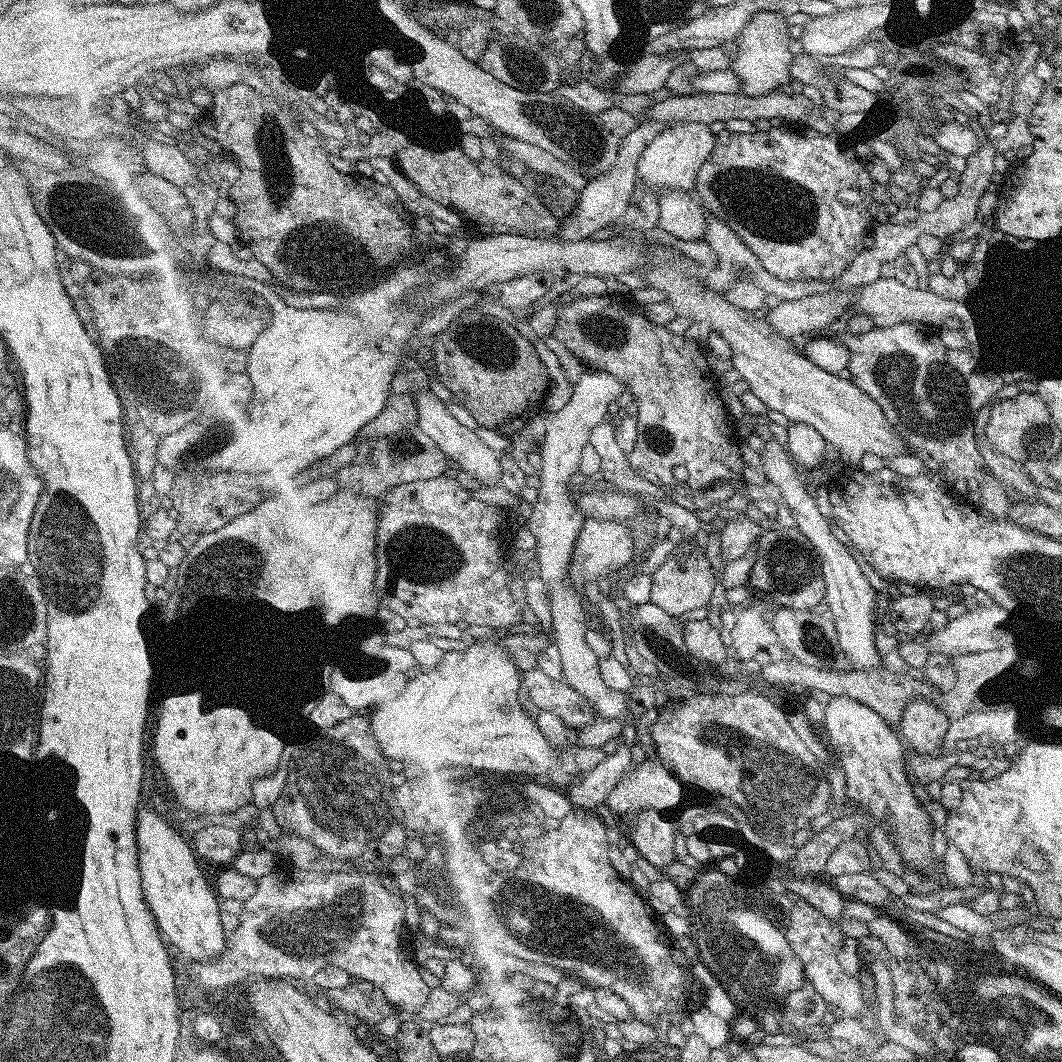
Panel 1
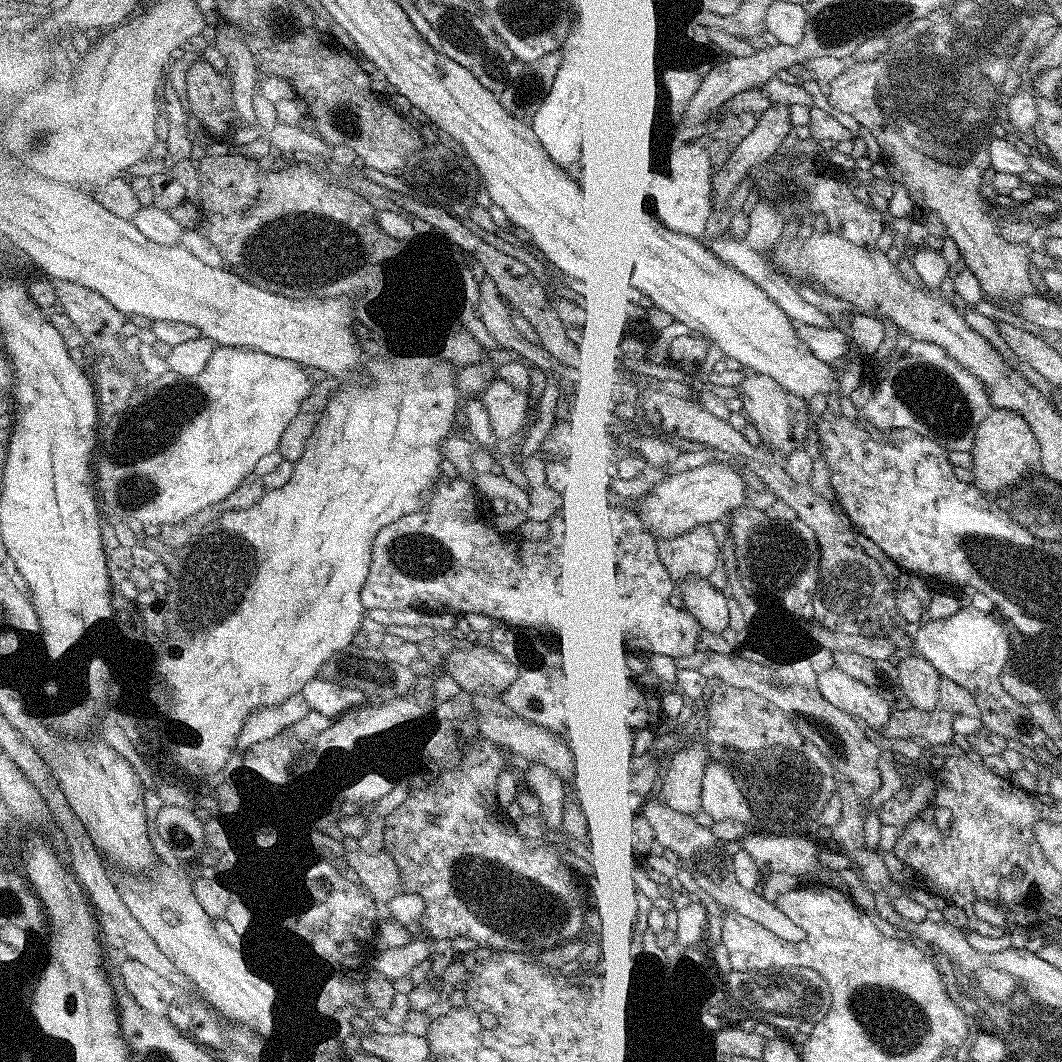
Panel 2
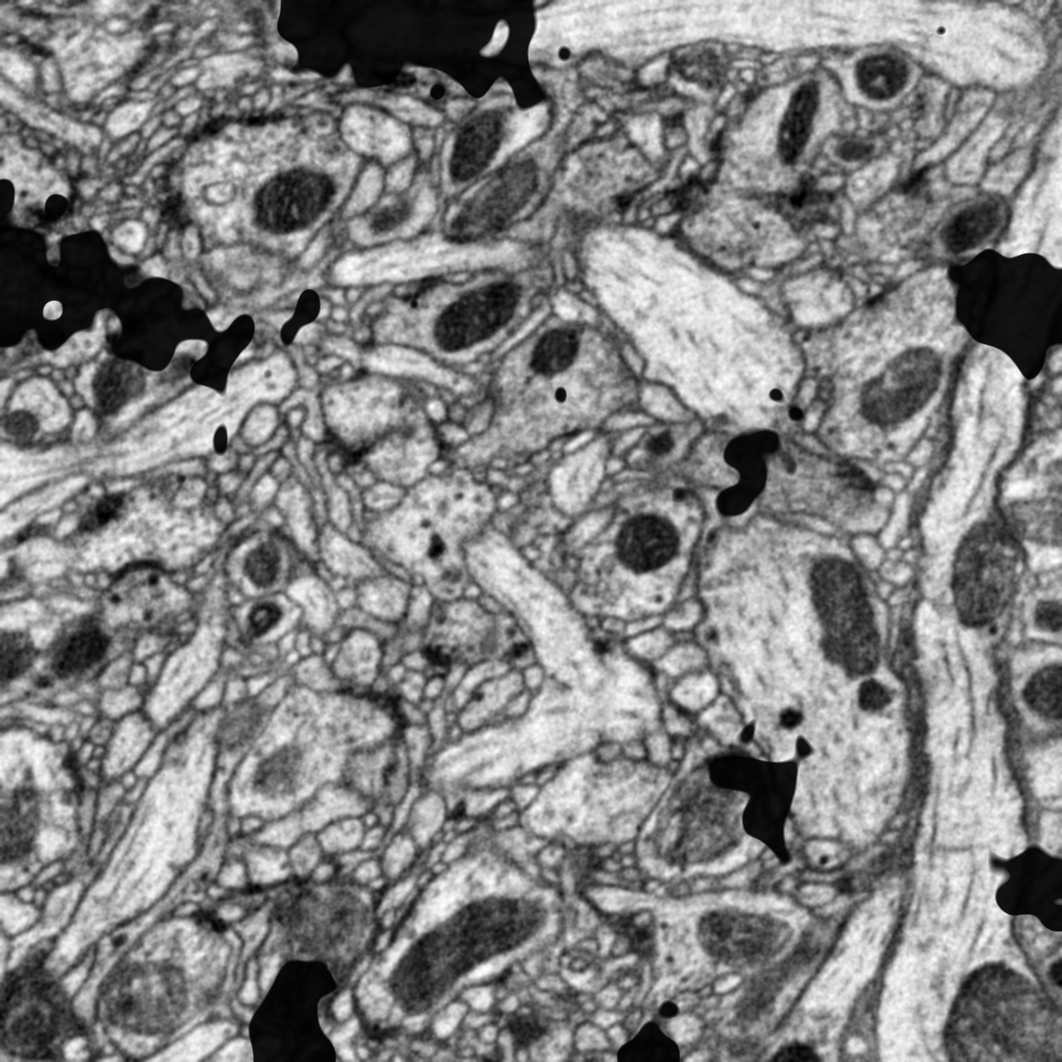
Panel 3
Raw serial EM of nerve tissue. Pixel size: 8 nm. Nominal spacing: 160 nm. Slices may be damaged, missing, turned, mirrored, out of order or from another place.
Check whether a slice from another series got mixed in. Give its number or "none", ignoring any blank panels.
none

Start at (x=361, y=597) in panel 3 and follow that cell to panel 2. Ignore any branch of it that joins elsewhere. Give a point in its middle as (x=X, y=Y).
(x=695, y=555)

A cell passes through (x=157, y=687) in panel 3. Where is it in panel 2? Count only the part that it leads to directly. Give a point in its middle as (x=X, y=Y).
(x=779, y=418)

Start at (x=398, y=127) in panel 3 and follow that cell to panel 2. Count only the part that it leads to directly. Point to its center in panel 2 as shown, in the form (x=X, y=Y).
(x=679, y=189)

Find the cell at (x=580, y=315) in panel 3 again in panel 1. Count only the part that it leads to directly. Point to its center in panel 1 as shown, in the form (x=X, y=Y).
(x=524, y=290)

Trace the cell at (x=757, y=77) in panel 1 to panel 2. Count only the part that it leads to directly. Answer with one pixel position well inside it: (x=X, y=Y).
(x=771, y=131)

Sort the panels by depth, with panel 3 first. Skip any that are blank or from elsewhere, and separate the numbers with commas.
3, 1, 2

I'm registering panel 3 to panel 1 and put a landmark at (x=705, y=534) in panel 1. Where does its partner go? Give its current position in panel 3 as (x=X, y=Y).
(x=359, y=528)

